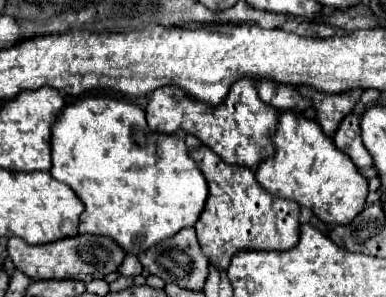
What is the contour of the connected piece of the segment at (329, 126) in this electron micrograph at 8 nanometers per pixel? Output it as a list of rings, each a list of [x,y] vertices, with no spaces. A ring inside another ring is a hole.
[[[301,85],[299,93],[313,101],[313,107],[317,109],[319,125],[329,137],[333,137],[343,117],[353,111],[363,89],[351,89],[351,93],[317,93],[317,89],[309,89],[309,85]]]

